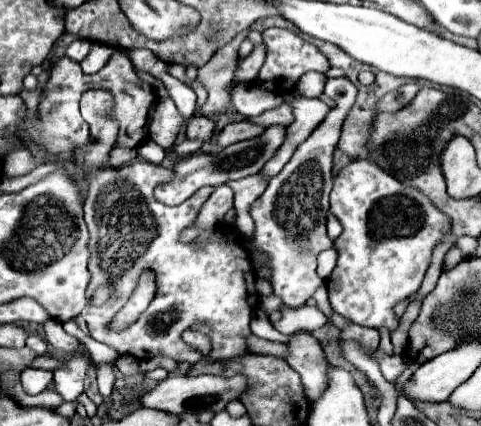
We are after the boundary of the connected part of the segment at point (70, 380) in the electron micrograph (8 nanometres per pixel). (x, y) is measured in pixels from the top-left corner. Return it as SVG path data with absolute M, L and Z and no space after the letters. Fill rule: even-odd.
M86 352L72 354L65 366L53 372L54 389L64 400L76 400L84 390L84 378L88 368L92 366L92 358ZM66 394L66 396L64 396Z

